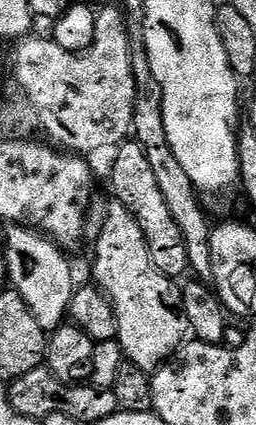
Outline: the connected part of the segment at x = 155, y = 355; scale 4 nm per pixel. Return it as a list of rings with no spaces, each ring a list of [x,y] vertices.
[[[111,203],[107,209],[107,222],[95,241],[93,281],[113,303],[119,332],[117,340],[130,364],[148,371],[160,369],[188,340],[182,288],[153,267],[145,235],[141,235],[137,219],[133,219],[124,205]]]

